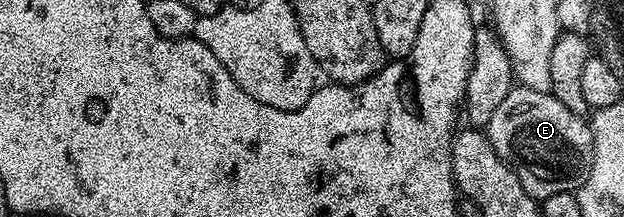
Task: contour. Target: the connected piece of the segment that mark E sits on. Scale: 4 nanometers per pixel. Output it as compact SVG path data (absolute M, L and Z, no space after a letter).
M511 89L492 114L488 136L496 155L520 179L527 195L535 199L577 191L592 167L593 132L589 120L568 111L550 92Z

